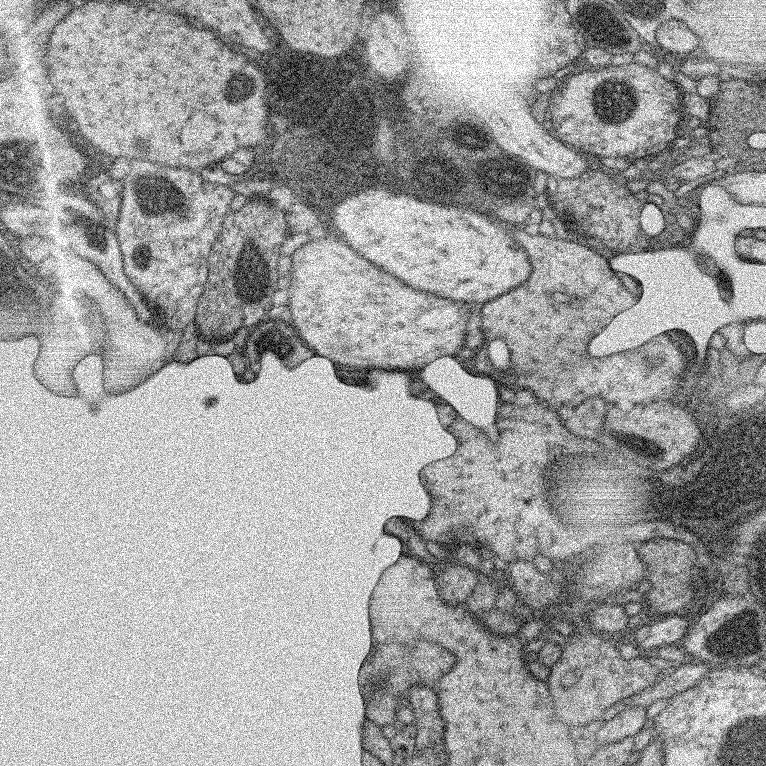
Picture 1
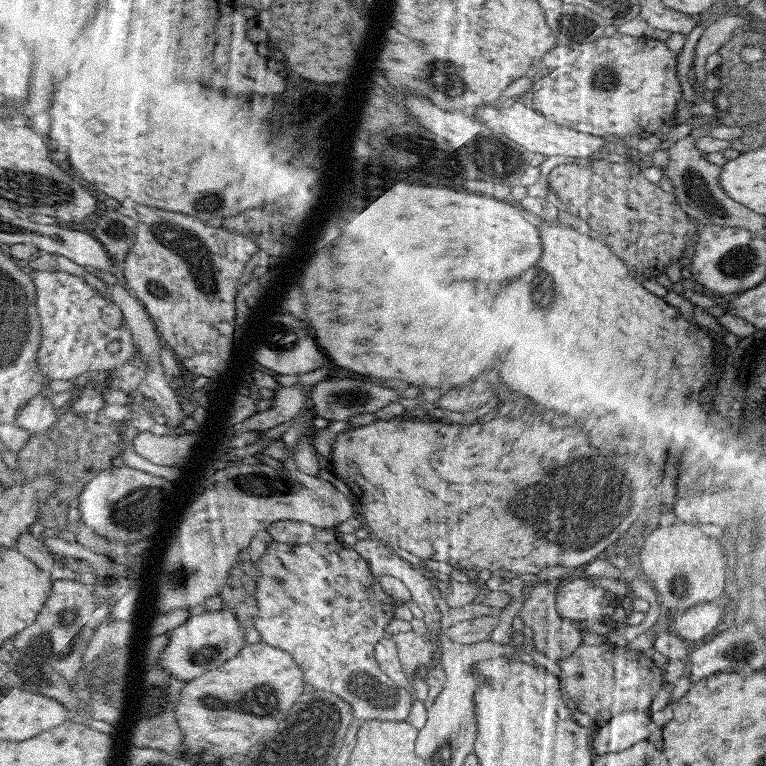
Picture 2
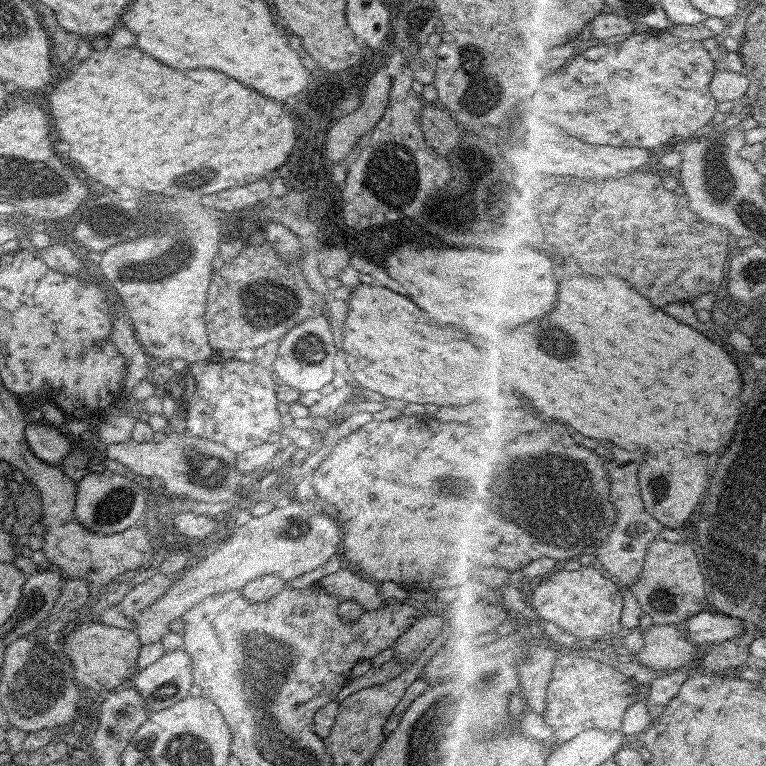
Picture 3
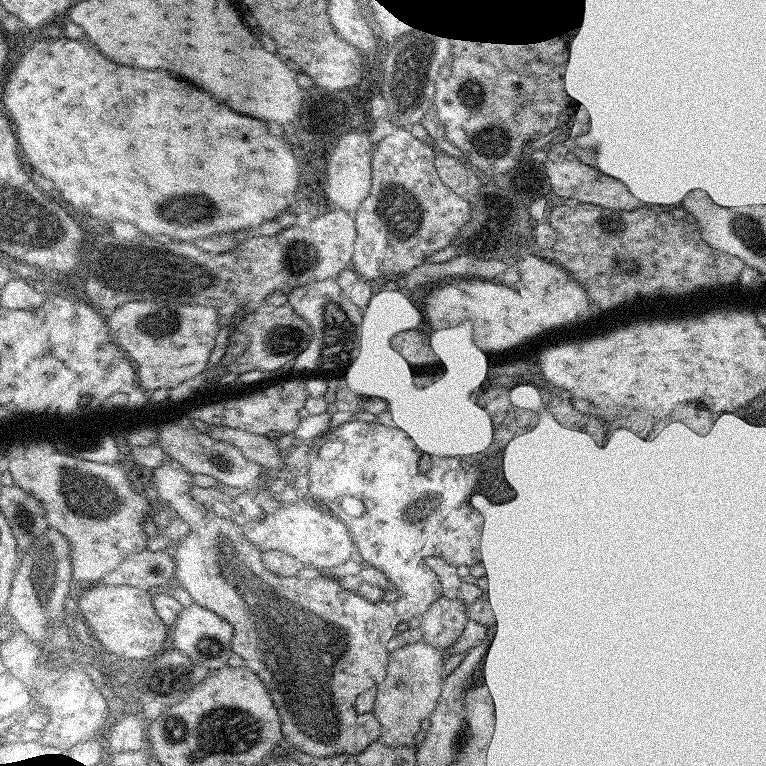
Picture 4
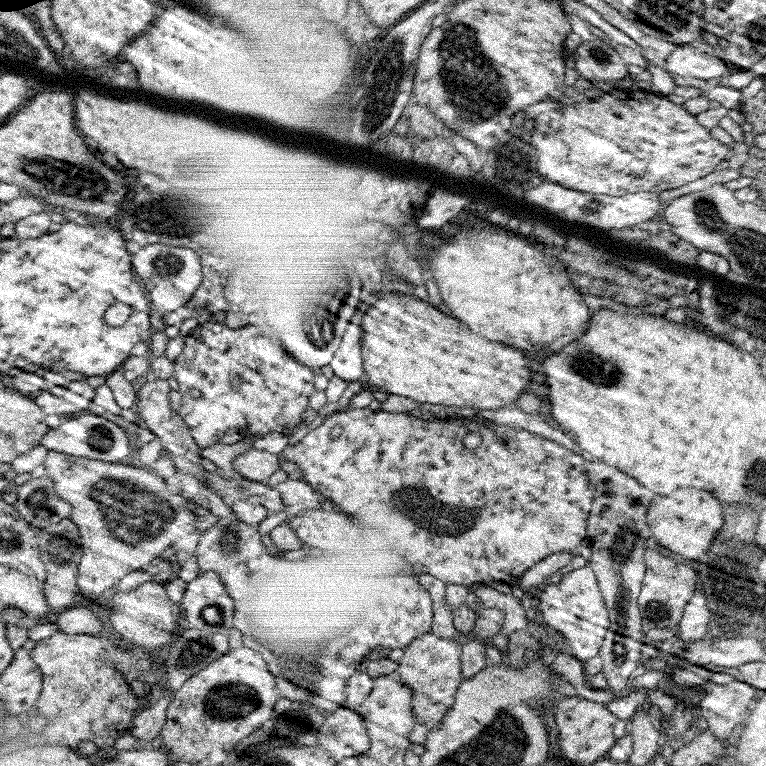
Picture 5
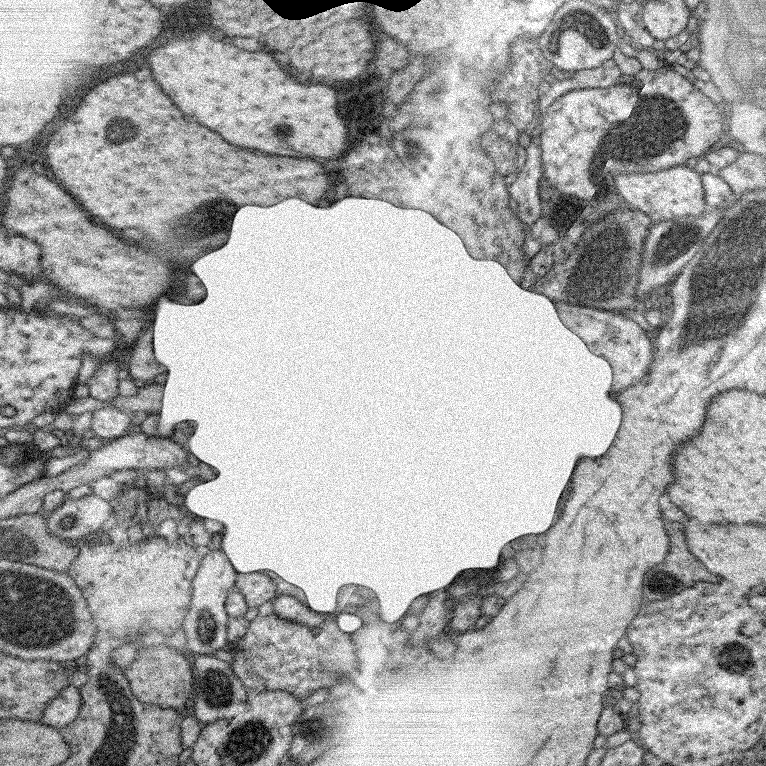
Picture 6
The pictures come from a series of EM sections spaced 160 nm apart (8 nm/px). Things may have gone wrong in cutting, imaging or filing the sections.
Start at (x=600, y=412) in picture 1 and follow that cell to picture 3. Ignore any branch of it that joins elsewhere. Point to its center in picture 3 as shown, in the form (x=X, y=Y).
(x=621, y=555)

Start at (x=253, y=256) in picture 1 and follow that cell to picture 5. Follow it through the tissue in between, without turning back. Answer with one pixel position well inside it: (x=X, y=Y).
(x=244, y=291)

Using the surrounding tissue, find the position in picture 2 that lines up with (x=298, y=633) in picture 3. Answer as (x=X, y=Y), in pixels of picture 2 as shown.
(x=345, y=580)

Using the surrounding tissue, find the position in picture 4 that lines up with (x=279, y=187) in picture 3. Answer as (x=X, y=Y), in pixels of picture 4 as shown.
(x=289, y=218)

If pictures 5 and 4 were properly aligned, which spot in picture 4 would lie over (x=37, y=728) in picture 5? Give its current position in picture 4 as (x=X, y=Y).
(x=23, y=736)

